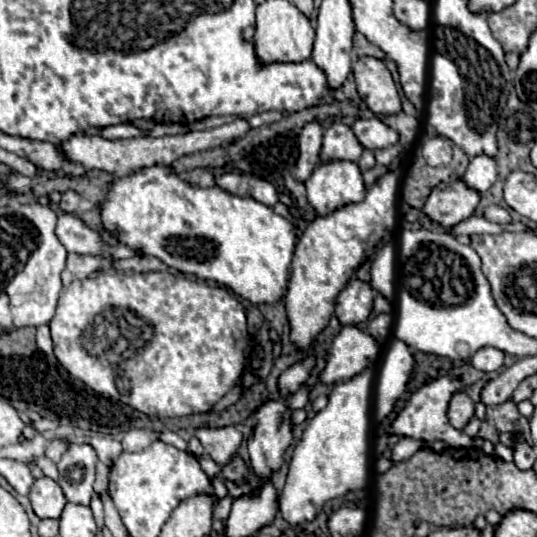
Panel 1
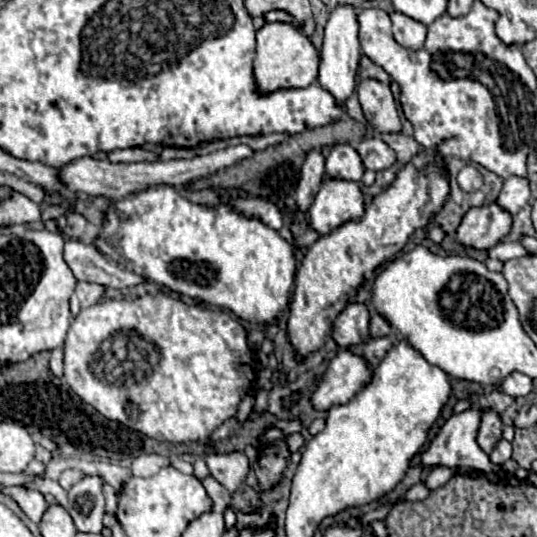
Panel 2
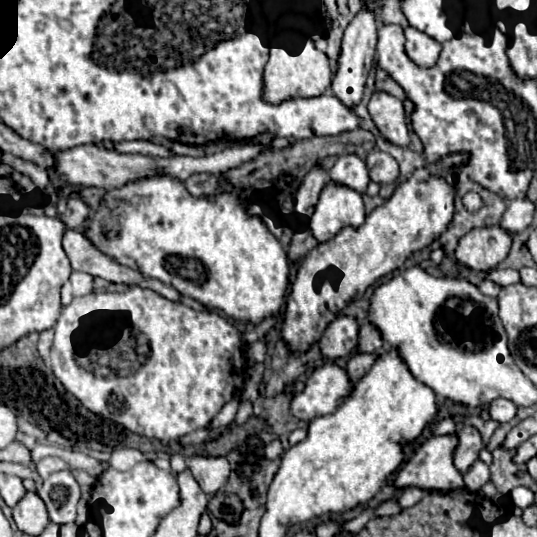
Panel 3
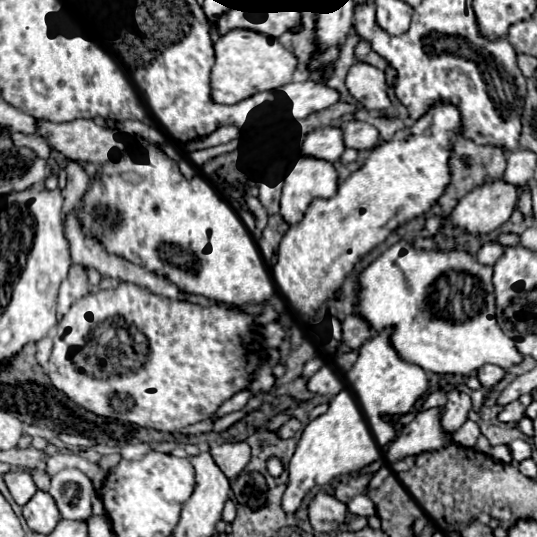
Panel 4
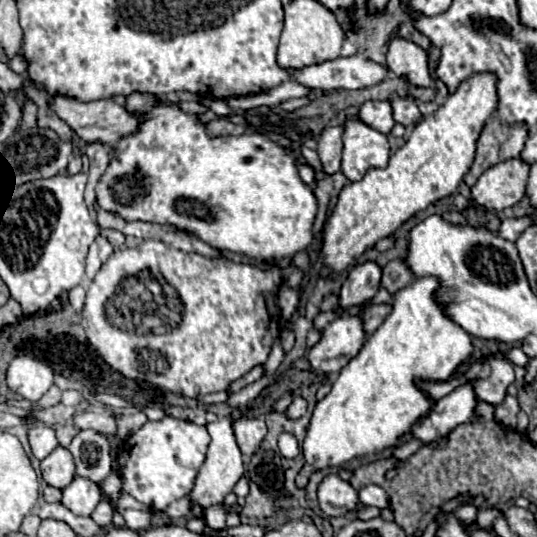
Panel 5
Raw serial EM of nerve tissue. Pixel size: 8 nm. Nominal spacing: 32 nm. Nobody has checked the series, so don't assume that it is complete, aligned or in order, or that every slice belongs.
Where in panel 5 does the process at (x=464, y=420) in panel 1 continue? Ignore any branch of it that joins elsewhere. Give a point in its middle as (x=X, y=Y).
(x=493, y=391)

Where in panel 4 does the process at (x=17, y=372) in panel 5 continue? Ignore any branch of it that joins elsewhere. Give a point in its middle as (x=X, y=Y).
(x=0, y=429)

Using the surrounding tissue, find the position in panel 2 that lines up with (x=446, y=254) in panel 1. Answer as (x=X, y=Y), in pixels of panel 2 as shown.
(x=477, y=279)

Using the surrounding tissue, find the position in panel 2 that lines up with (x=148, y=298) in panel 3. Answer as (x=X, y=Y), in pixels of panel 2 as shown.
(x=156, y=304)

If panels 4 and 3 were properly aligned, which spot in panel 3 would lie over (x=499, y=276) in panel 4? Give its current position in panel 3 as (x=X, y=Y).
(x=504, y=310)

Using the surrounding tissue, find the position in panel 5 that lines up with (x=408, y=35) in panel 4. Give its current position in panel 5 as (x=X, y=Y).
(x=448, y=13)

